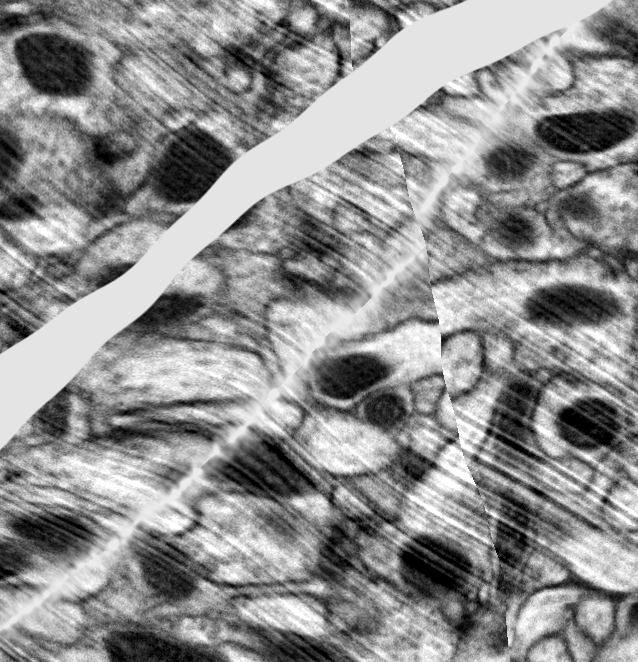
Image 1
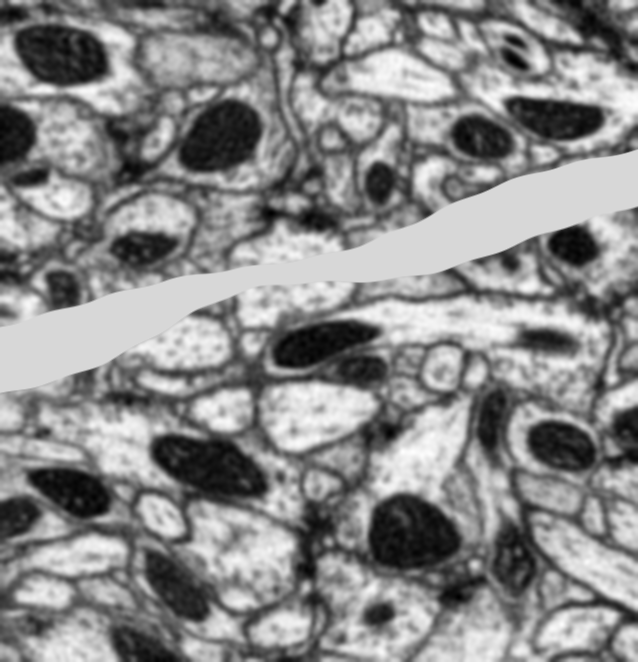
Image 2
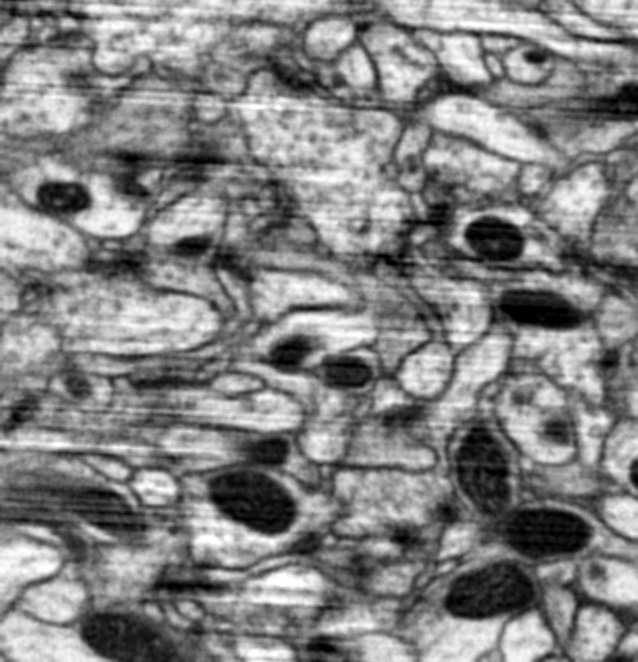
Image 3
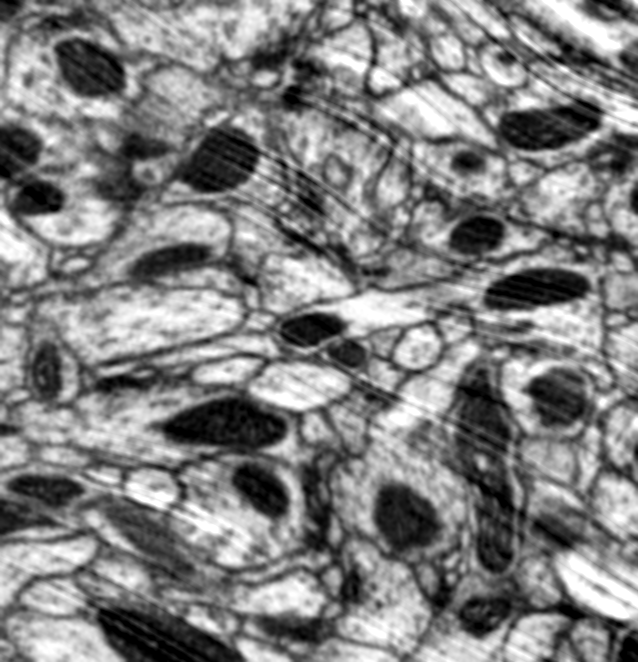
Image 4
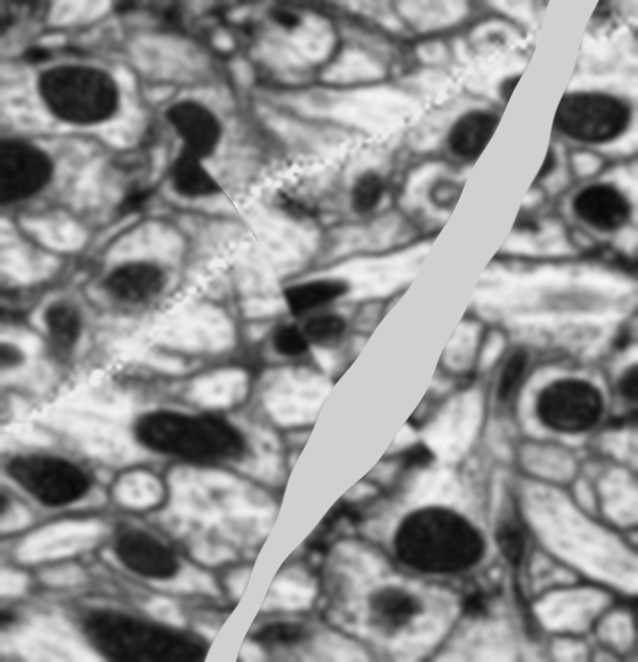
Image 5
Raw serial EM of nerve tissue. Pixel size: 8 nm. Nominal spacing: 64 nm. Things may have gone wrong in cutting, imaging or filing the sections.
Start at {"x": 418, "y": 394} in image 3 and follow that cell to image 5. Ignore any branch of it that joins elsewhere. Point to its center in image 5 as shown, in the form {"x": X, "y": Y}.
{"x": 463, "y": 338}

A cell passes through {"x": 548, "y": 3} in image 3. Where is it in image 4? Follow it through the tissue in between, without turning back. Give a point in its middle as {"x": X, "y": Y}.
{"x": 526, "y": 34}

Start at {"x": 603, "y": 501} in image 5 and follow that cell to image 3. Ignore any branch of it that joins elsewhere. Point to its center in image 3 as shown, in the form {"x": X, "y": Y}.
{"x": 635, "y": 520}

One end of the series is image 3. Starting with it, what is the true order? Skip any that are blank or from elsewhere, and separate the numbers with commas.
3, 4, 1, 2, 5

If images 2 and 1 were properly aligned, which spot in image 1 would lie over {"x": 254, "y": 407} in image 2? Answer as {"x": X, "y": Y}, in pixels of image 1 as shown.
{"x": 302, "y": 422}

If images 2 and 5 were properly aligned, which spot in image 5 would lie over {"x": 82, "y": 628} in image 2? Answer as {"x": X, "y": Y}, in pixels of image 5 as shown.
{"x": 41, "y": 616}

